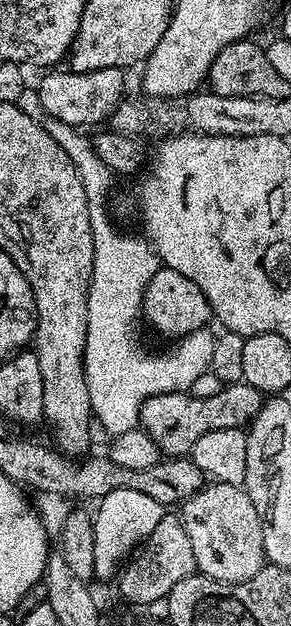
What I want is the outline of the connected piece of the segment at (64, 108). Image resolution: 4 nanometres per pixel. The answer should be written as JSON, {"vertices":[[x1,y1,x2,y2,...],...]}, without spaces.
{"vertices":[[120,68,91,70,90,72,57,71,61,70,46,71,42,75,46,76,42,78,41,84,36,85,41,109,51,114,51,118,59,118,59,122,67,122,75,129,88,129,88,124,104,125,126,95,126,73]]}

